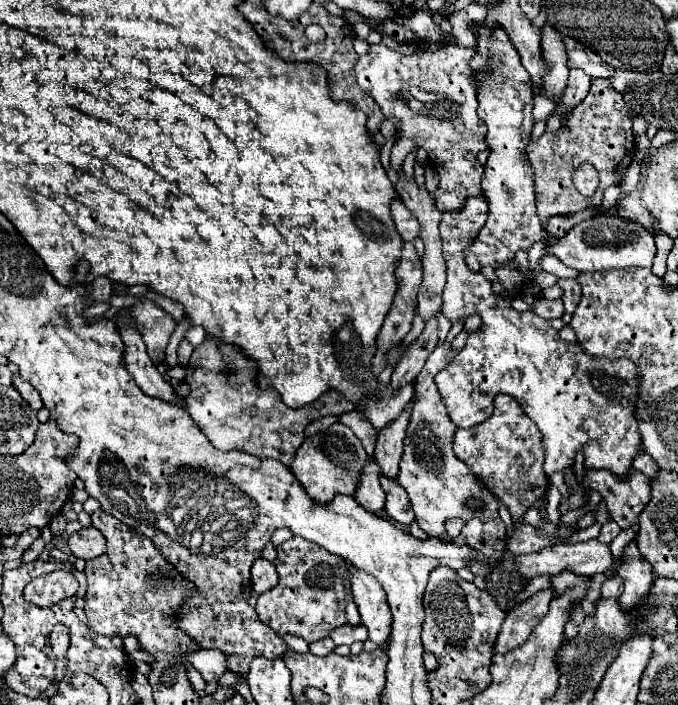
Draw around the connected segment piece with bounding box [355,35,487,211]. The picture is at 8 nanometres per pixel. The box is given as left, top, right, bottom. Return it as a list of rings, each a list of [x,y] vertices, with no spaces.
[[[383,35],[381,43],[371,45],[369,53],[359,57],[355,65],[359,87],[375,99],[385,119],[395,125],[397,137],[399,139],[409,137],[427,151],[429,161],[433,163],[441,179],[439,189],[435,191],[435,207],[439,211],[461,209],[467,197],[481,195],[483,167],[479,165],[475,155],[487,149],[487,143],[485,143],[487,125],[477,117],[477,97],[475,97],[475,87],[471,85],[473,71],[469,69],[469,59],[473,55],[475,55],[475,47],[465,49],[459,45],[437,41],[437,43],[429,43],[429,49],[415,49],[415,45],[411,43],[403,45]]]

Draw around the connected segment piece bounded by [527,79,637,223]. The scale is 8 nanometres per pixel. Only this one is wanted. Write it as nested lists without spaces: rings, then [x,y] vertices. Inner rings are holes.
[[[591,79],[591,89],[587,97],[573,109],[567,123],[555,133],[543,133],[537,141],[529,141],[527,155],[535,171],[535,195],[537,195],[537,213],[543,223],[555,215],[567,215],[585,211],[593,205],[601,205],[603,191],[611,185],[617,185],[627,165],[635,155],[635,133],[627,115],[633,113],[631,105],[611,87],[607,79]],[[581,163],[595,163],[599,173],[599,187],[593,197],[583,197],[573,185],[573,173]]]

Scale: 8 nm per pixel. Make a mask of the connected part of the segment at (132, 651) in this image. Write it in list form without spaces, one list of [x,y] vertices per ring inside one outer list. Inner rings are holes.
[[[125,637],[125,639],[123,639],[123,645],[125,645],[125,653],[127,653],[129,657],[137,659],[137,661],[143,661],[143,659],[149,657],[149,655],[143,655],[143,653],[139,651],[139,643],[137,643],[135,637]]]

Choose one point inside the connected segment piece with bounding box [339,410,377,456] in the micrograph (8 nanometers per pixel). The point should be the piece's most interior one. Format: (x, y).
(361, 427)

